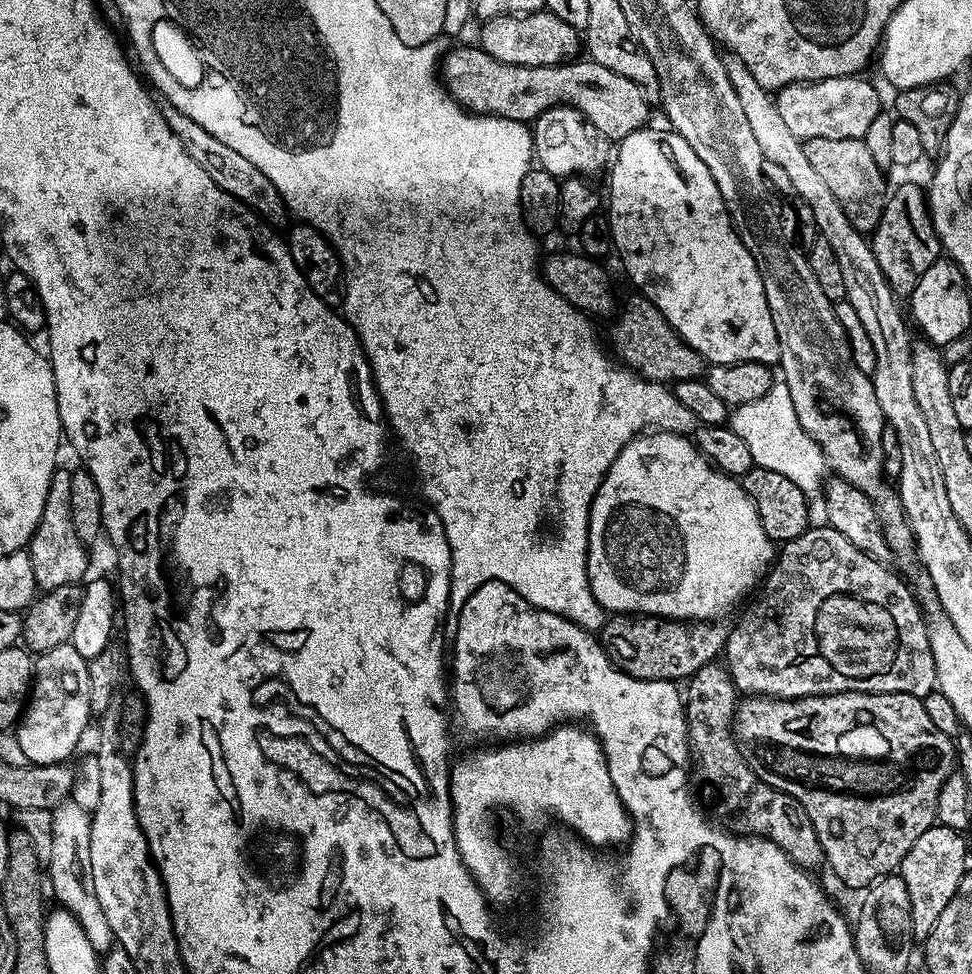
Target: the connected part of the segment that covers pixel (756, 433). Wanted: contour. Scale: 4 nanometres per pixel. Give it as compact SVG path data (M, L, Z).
M773 382L770 390L758 398L758 402L746 402L742 406L732 408L730 426L746 447L750 449L753 465L757 468L774 470L785 478L790 478L794 485L802 490L807 498L814 497L826 483L826 461L822 450L806 434L806 430L794 414L794 402L790 402L790 390L783 382Z

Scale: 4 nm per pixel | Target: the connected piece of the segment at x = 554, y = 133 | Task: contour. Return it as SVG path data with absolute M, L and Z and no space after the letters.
M561 106L551 108L541 114L531 125L532 151L534 160L539 167L546 169L551 176L567 178L579 176L592 178L595 172L609 167L613 155L613 145L577 108Z

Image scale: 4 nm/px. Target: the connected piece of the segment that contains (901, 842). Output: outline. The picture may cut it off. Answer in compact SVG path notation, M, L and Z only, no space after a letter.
M934 766L921 774L920 784L913 788L905 786L889 796L844 796L840 792L786 782L778 774L767 774L764 781L778 794L792 796L800 803L806 818L810 818L810 826L814 826L814 834L818 834L824 859L833 874L846 887L864 890L880 877L895 873L902 858L906 858L906 850L937 823L938 794L946 778L944 766Z

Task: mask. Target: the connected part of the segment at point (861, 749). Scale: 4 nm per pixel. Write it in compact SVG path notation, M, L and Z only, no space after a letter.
M836 692L832 696L804 696L801 700L776 700L772 696L745 695L736 705L736 717L733 718L732 731L737 741L765 740L768 746L777 748L796 748L799 752L812 752L815 756L847 756L850 760L883 760L897 766L903 765L903 760L911 758L915 752L920 752L928 744L928 732L932 728L930 714L926 714L923 699L914 694L901 692Z

